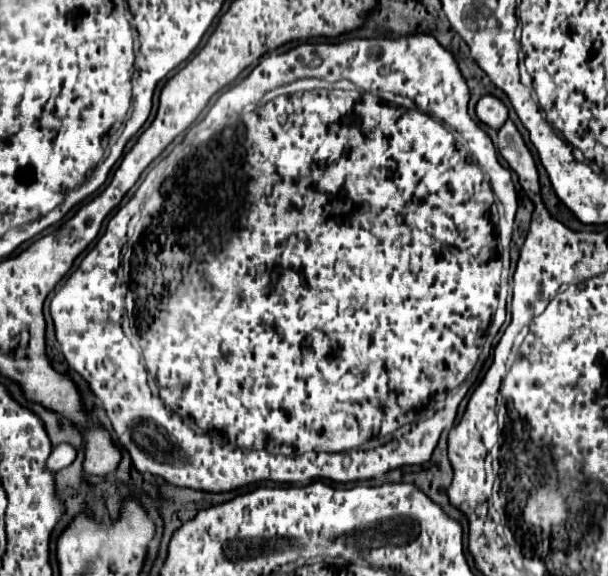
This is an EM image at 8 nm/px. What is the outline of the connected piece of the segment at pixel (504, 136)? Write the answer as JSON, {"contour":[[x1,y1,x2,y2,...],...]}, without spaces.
{"contour":[[507,119,503,123,503,127,499,129,499,139,497,139,497,147,501,157,509,163,509,167,517,173,519,183,525,191,525,195,533,197,539,195,539,175,537,175,537,167,535,161,529,153,529,149,523,143,521,133,517,131,517,127,513,125,511,119]]}

